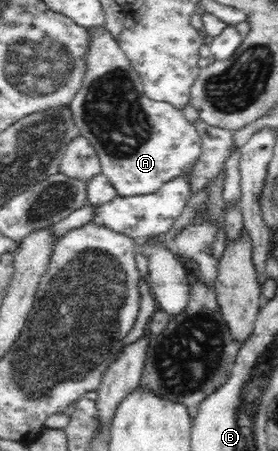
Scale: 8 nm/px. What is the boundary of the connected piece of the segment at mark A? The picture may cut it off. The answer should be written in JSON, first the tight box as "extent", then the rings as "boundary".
{"extent":[70,29,201,196],"boundary":[[[96,29],[91,33],[89,50],[87,51],[85,58],[87,62],[85,76],[83,77],[81,88],[71,101],[70,113],[72,114],[72,121],[74,121],[74,125],[76,128],[78,128],[80,135],[85,137],[90,142],[90,145],[92,145],[92,147],[96,150],[96,153],[99,155],[99,160],[101,161],[101,170],[103,171],[103,174],[110,180],[110,183],[112,183],[113,187],[116,188],[118,196],[142,196],[149,193],[154,193],[155,191],[158,191],[158,189],[160,189],[160,187],[162,187],[166,181],[170,181],[174,179],[174,177],[179,177],[182,175],[184,169],[187,169],[190,167],[190,165],[195,163],[201,154],[201,137],[196,129],[195,124],[186,120],[183,110],[176,109],[172,104],[157,102],[146,97],[145,91],[143,90],[143,83],[141,82],[138,72],[132,67],[128,56],[124,53],[124,51],[122,51],[120,44],[116,39],[114,39],[114,36],[112,36],[108,29]]]}

